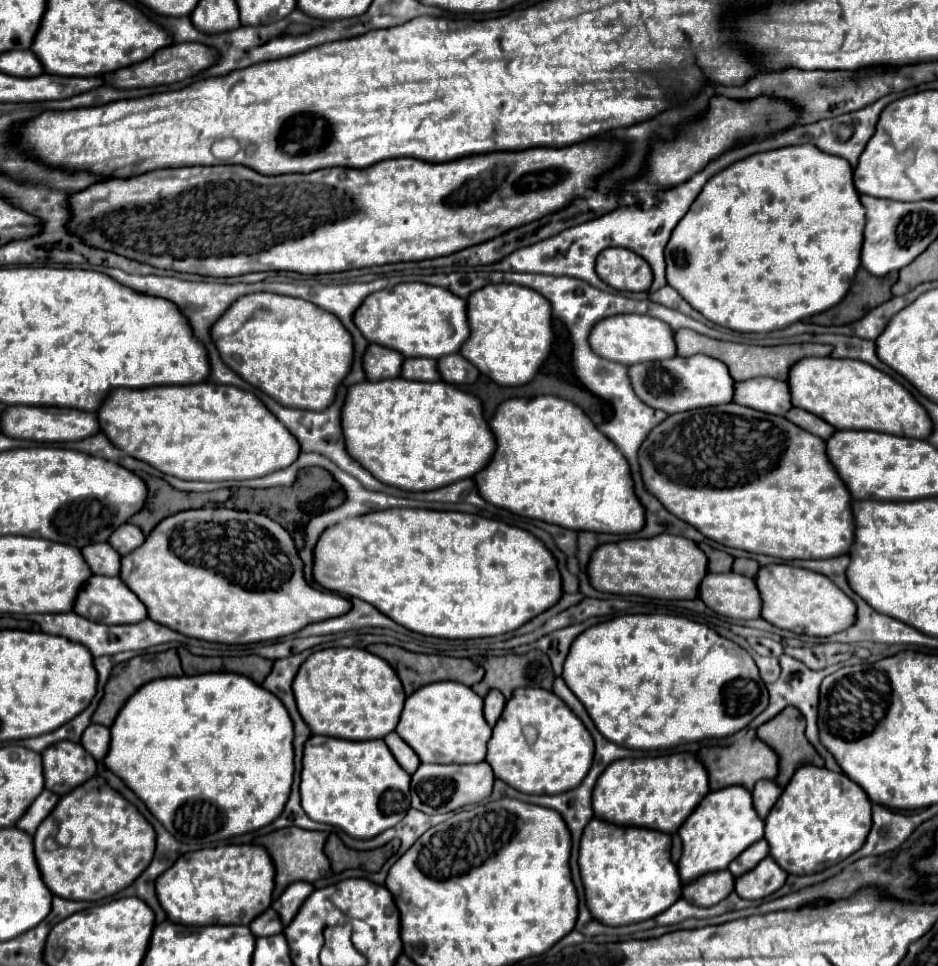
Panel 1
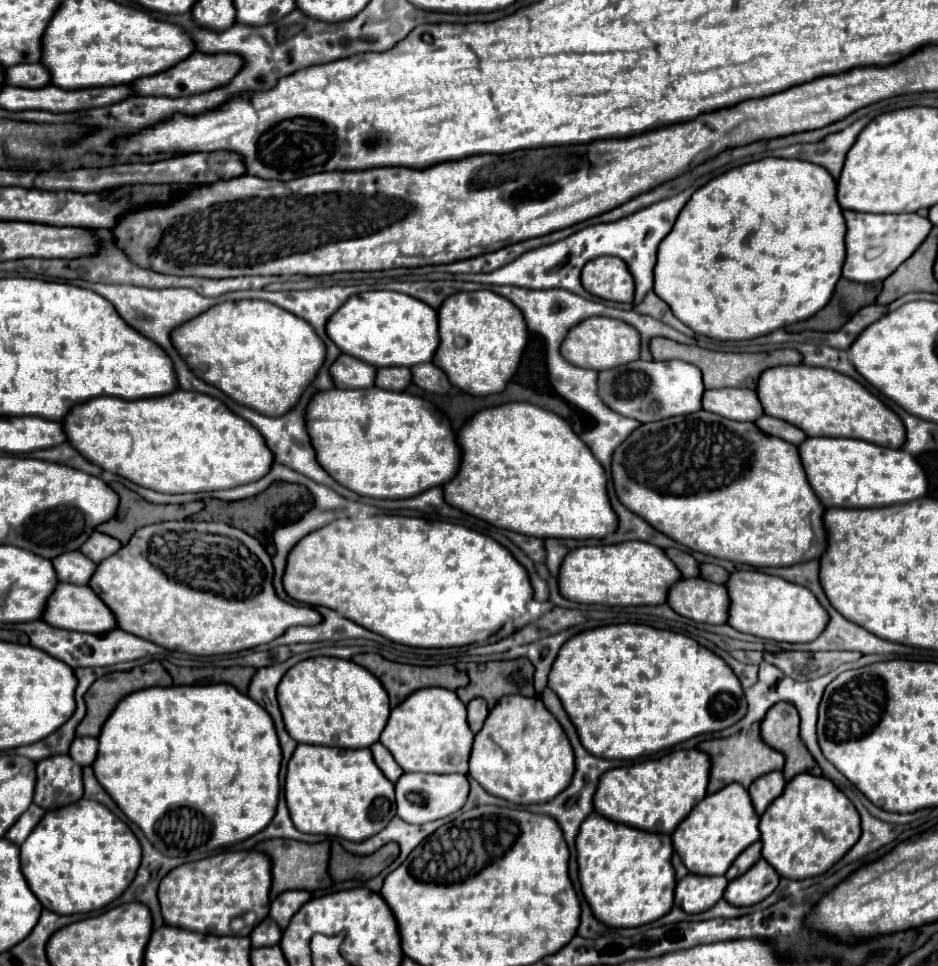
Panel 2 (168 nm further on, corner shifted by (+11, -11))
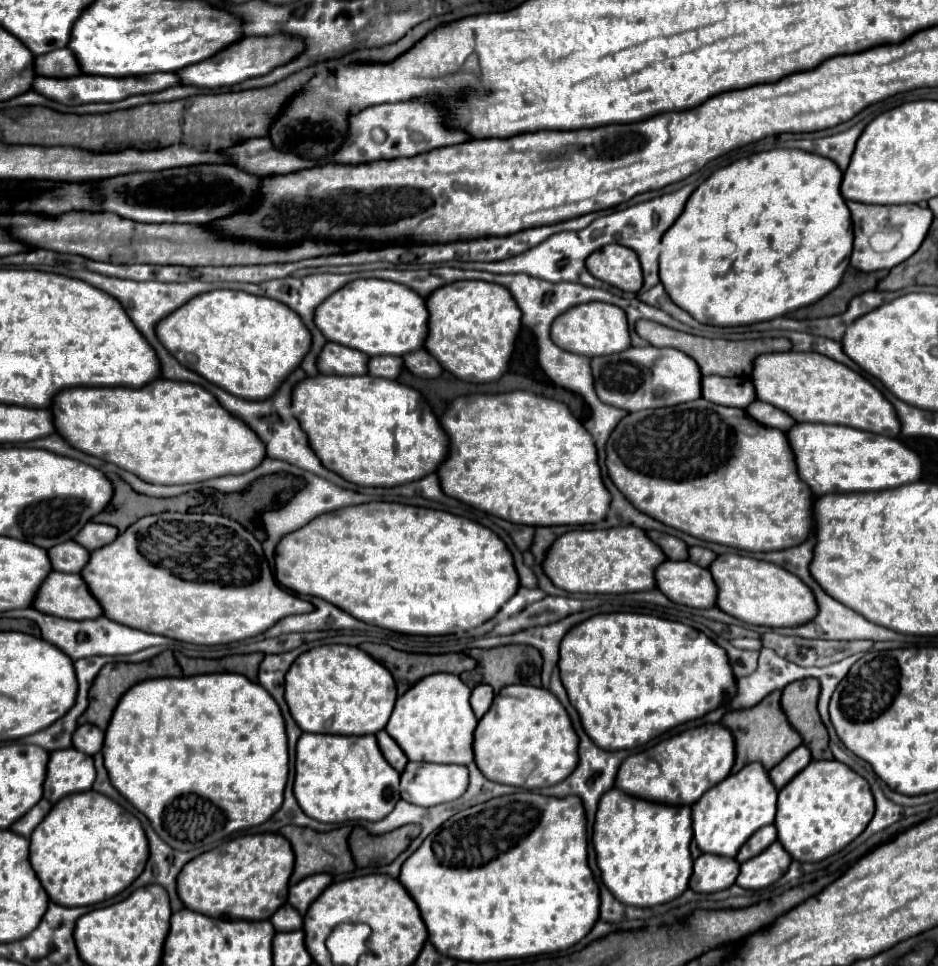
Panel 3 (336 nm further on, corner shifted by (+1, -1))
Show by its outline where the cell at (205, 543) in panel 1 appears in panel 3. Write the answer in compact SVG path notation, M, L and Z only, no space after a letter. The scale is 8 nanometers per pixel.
M162 512L162 514L154 514L154 516L140 518L124 534L120 534L112 544L94 550L90 554L88 564L80 572L82 578L86 580L88 588L94 590L94 596L98 596L100 604L104 606L104 616L106 618L114 618L114 622L122 622L126 626L134 626L138 630L146 630L146 632L152 632L152 634L162 634L166 638L182 640L182 642L188 642L188 644L198 644L198 642L230 642L232 644L232 642L254 638L254 636L266 632L276 622L280 622L282 618L286 618L288 612L290 614L292 612L302 612L304 614L304 612L314 610L314 606L308 600L302 600L302 598L298 598L298 596L294 596L294 594L278 588L278 584L274 582L272 570L270 570L270 564L268 564L268 560L264 556L262 544L254 538L254 534L250 534L236 520L230 520L230 518L218 516L218 514L180 514L180 512Z

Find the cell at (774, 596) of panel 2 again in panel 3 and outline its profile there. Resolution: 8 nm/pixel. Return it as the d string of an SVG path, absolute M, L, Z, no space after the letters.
M722 554L714 560L710 572L718 584L718 608L746 624L768 628L798 626L798 622L810 622L814 610L818 610L810 588L782 566L740 554Z

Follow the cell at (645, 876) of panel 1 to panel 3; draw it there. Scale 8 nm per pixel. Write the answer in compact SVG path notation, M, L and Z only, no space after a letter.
M618 788L602 796L596 812L596 832L592 846L602 872L604 886L626 906L652 908L682 896L692 874L690 840L692 820L688 806L652 804L640 798L630 798Z

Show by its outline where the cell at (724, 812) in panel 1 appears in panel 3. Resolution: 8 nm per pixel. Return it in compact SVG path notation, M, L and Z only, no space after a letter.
M748 764L738 774L732 774L712 786L692 806L692 830L698 848L706 854L736 858L742 844L762 826L774 822L776 816L776 788L760 764Z

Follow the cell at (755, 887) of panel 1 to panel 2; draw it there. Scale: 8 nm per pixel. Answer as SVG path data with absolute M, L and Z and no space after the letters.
M760 858L746 874L732 880L724 892L724 900L734 906L752 906L764 900L778 886L778 872Z

